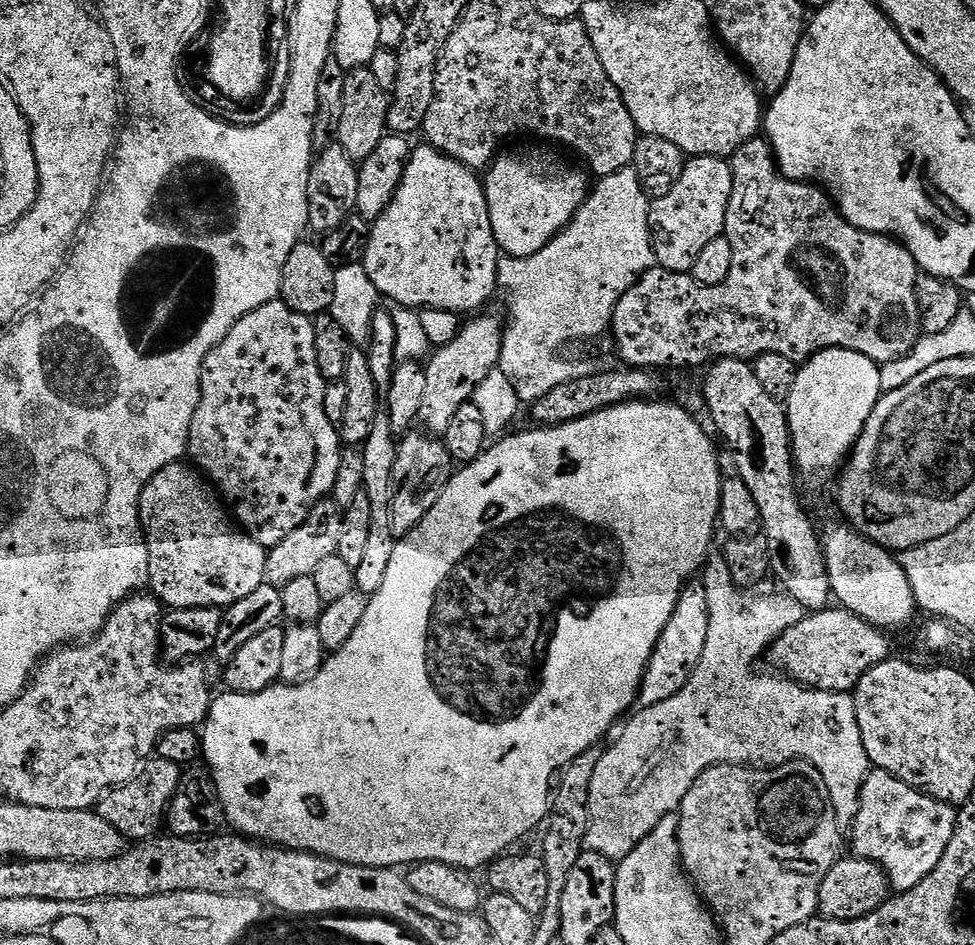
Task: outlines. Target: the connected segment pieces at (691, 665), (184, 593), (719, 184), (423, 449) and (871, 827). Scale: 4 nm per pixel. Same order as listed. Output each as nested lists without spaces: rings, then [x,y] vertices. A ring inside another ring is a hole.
[[[689,582],[680,591],[678,606],[674,606],[674,614],[670,614],[670,622],[666,622],[666,630],[662,630],[662,638],[658,638],[654,646],[654,654],[650,654],[650,662],[640,683],[640,691],[636,693],[637,709],[658,706],[658,702],[674,698],[674,694],[678,694],[678,690],[682,690],[682,686],[690,682],[694,670],[702,662],[702,650],[706,650],[707,625],[704,585],[700,582]]]
[[[177,462],[165,464],[162,470],[158,470],[158,474],[150,478],[140,495],[140,527],[144,530],[144,541],[148,547],[150,592],[161,605],[169,609],[223,610],[229,604],[238,602],[238,598],[246,598],[246,594],[251,594],[253,590],[258,590],[258,586],[266,583],[264,575],[268,549],[237,527],[229,517],[229,521],[224,517],[225,509],[212,501],[213,493],[210,488],[208,493],[207,487],[209,485],[187,463]]]
[[[693,156],[682,170],[682,178],[664,196],[657,196],[648,209],[648,225],[652,231],[652,249],[656,264],[669,274],[691,273],[698,254],[714,238],[725,235],[726,210],[734,186],[732,165],[718,156]]]
[[[408,432],[396,449],[390,498],[390,534],[394,534],[396,541],[404,539],[420,525],[426,514],[430,514],[434,502],[438,502],[442,490],[446,490],[454,474],[454,461],[446,450],[443,439],[420,432]]]
[[[881,768],[869,771],[854,812],[856,821],[852,824],[851,851],[864,860],[879,864],[897,893],[918,886],[918,882],[942,862],[942,854],[946,854],[946,846],[950,846],[950,838],[954,838],[958,815],[953,805],[911,788]]]

